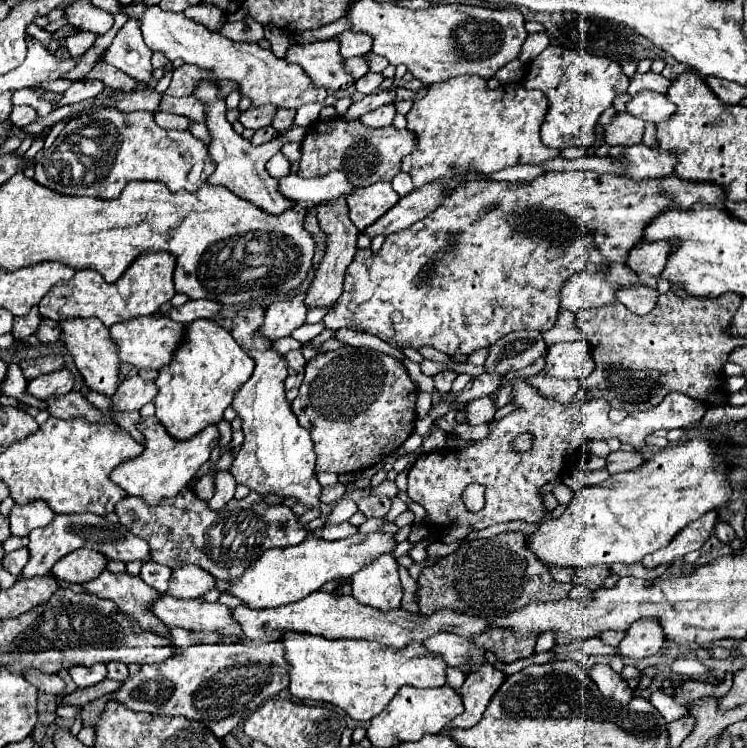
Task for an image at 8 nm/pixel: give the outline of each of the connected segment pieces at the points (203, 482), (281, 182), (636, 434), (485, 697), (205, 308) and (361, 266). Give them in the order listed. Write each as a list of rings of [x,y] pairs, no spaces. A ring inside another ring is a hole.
[[[206,473],[196,485],[194,485],[194,493],[198,499],[202,501],[210,501],[214,495],[214,473]]]
[[[328,171],[314,179],[302,179],[296,173],[288,173],[278,179],[278,193],[292,201],[332,201],[342,195],[350,195],[354,187],[342,171]]]
[[[524,379],[513,381],[512,393],[512,401],[518,405],[518,409],[500,421],[492,419],[488,423],[490,433],[482,441],[466,449],[440,449],[420,455],[412,465],[406,493],[412,501],[426,509],[426,517],[432,525],[464,525],[472,531],[482,531],[490,525],[508,521],[538,523],[546,517],[540,487],[560,477],[576,451],[584,449],[590,439],[618,437],[622,443],[640,449],[648,433],[662,433],[692,425],[706,413],[706,407],[702,407],[700,401],[694,401],[682,393],[670,393],[656,407],[648,411],[634,411],[622,423],[612,423],[608,419],[610,405],[606,399],[562,405],[552,399],[542,399]],[[522,433],[532,435],[532,447],[524,453],[516,453],[512,443]],[[470,483],[480,483],[486,489],[486,505],[478,513],[470,513],[462,503],[462,491]]]
[[[490,663],[482,665],[482,669],[478,673],[468,675],[464,685],[458,691],[466,711],[462,715],[458,715],[454,721],[450,721],[450,725],[446,725],[444,731],[474,727],[482,719],[490,699],[500,689],[504,679],[506,679],[506,675],[498,669],[494,669]]]
[[[198,299],[198,301],[188,301],[180,307],[172,307],[168,313],[160,313],[160,315],[178,323],[192,323],[194,319],[212,319],[220,311],[220,307],[222,307],[220,303]]]
[[[562,171],[562,173],[544,173],[542,177],[536,177],[530,183],[506,183],[506,181],[492,181],[492,183],[466,183],[466,185],[458,185],[454,189],[452,195],[448,195],[444,199],[444,203],[434,209],[430,215],[424,217],[424,221],[418,221],[414,225],[410,225],[404,231],[392,233],[390,237],[386,237],[380,253],[372,253],[370,249],[358,249],[354,261],[350,263],[350,267],[346,269],[346,279],[344,279],[344,293],[340,295],[338,303],[334,305],[332,311],[328,311],[328,315],[324,317],[324,323],[328,329],[340,329],[340,327],[352,327],[356,331],[364,331],[364,333],[372,333],[378,335],[380,339],[384,339],[386,343],[390,343],[396,349],[402,347],[412,347],[418,349],[422,345],[430,345],[446,355],[470,355],[476,349],[482,347],[490,347],[494,345],[498,339],[502,339],[504,335],[512,333],[512,331],[520,331],[520,329],[536,329],[536,331],[548,331],[554,327],[556,317],[558,317],[558,309],[560,309],[560,289],[564,285],[564,281],[568,277],[572,277],[574,273],[580,271],[606,271],[608,267],[614,265],[614,285],[642,285],[638,281],[634,281],[634,273],[626,267],[626,257],[632,251],[632,247],[638,243],[638,237],[642,237],[642,229],[646,225],[646,221],[650,221],[650,217],[658,217],[658,213],[662,213],[660,209],[666,207],[670,201],[678,201],[680,205],[690,205],[694,201],[724,201],[722,197],[722,189],[714,189],[712,185],[690,185],[690,181],[678,181],[678,177],[670,175],[664,179],[642,179],[642,181],[634,181],[628,177],[620,177],[620,175],[600,175],[594,171]],[[580,221],[602,221],[602,229],[600,231],[590,231],[586,227],[580,225]]]

